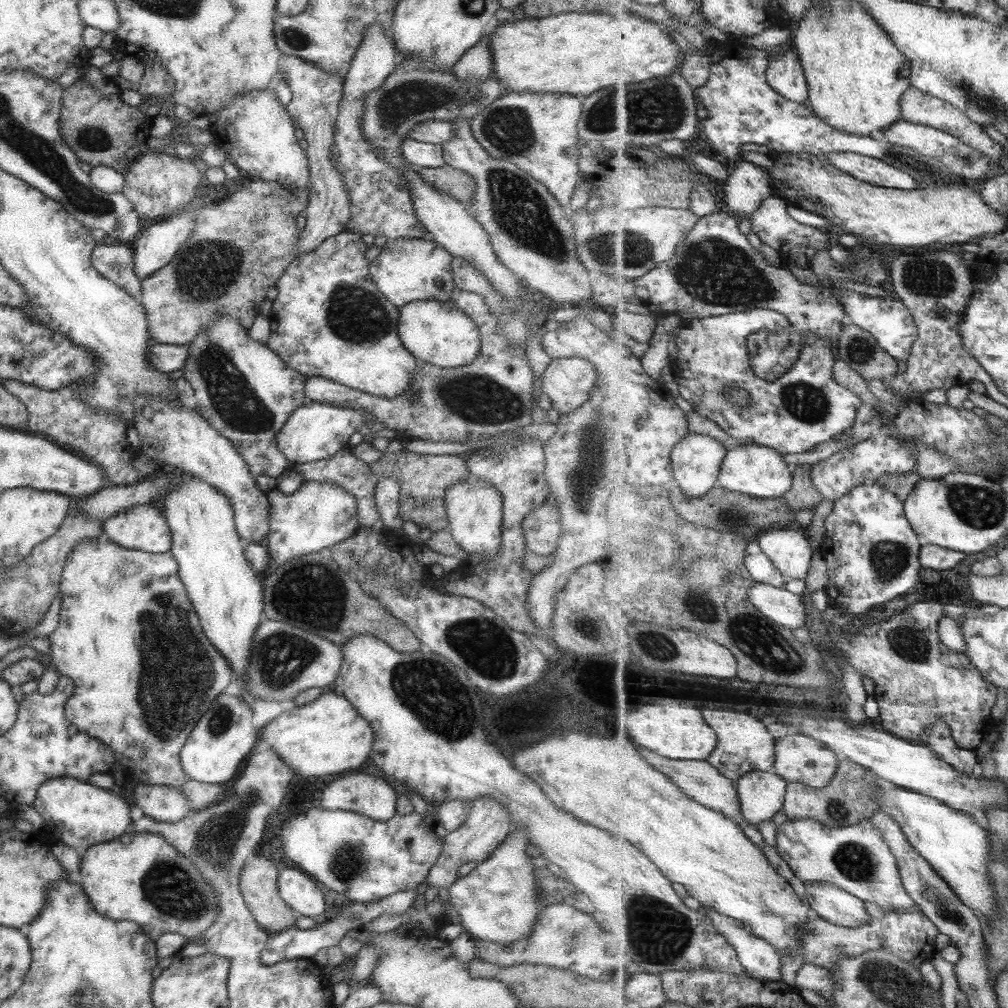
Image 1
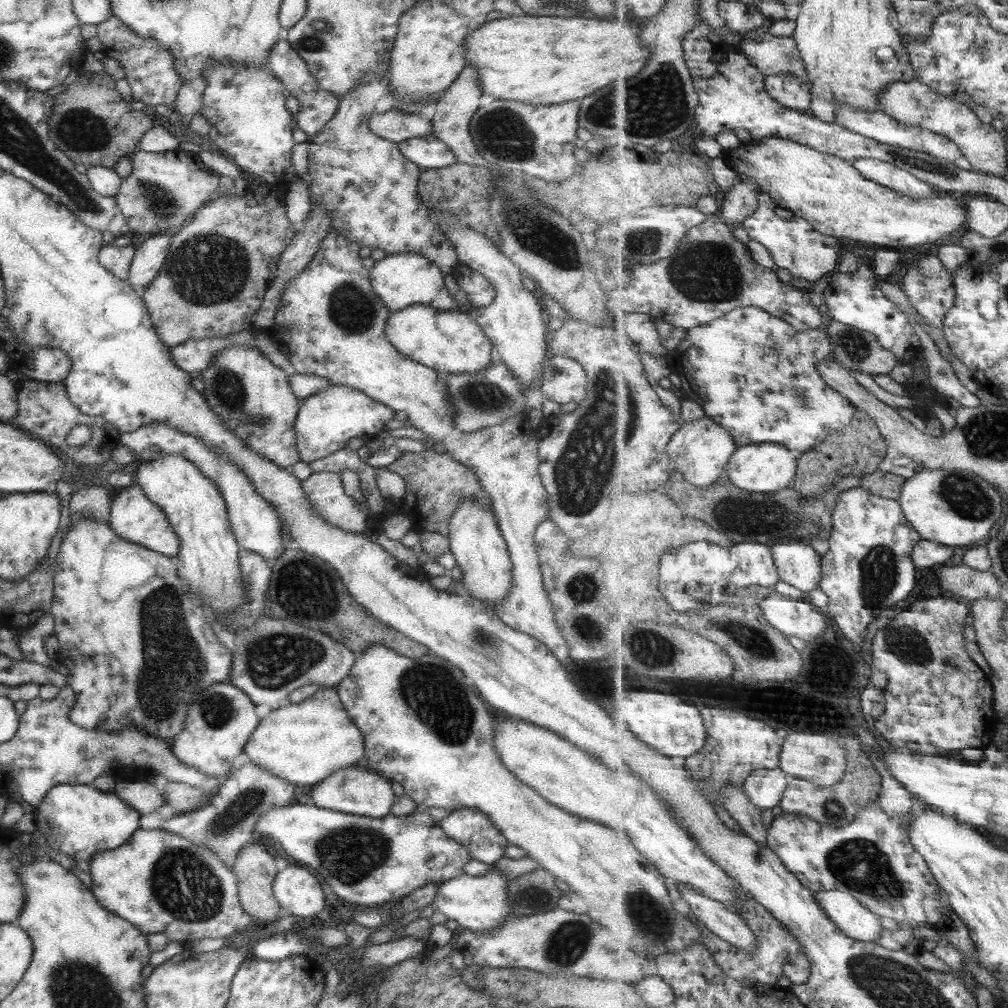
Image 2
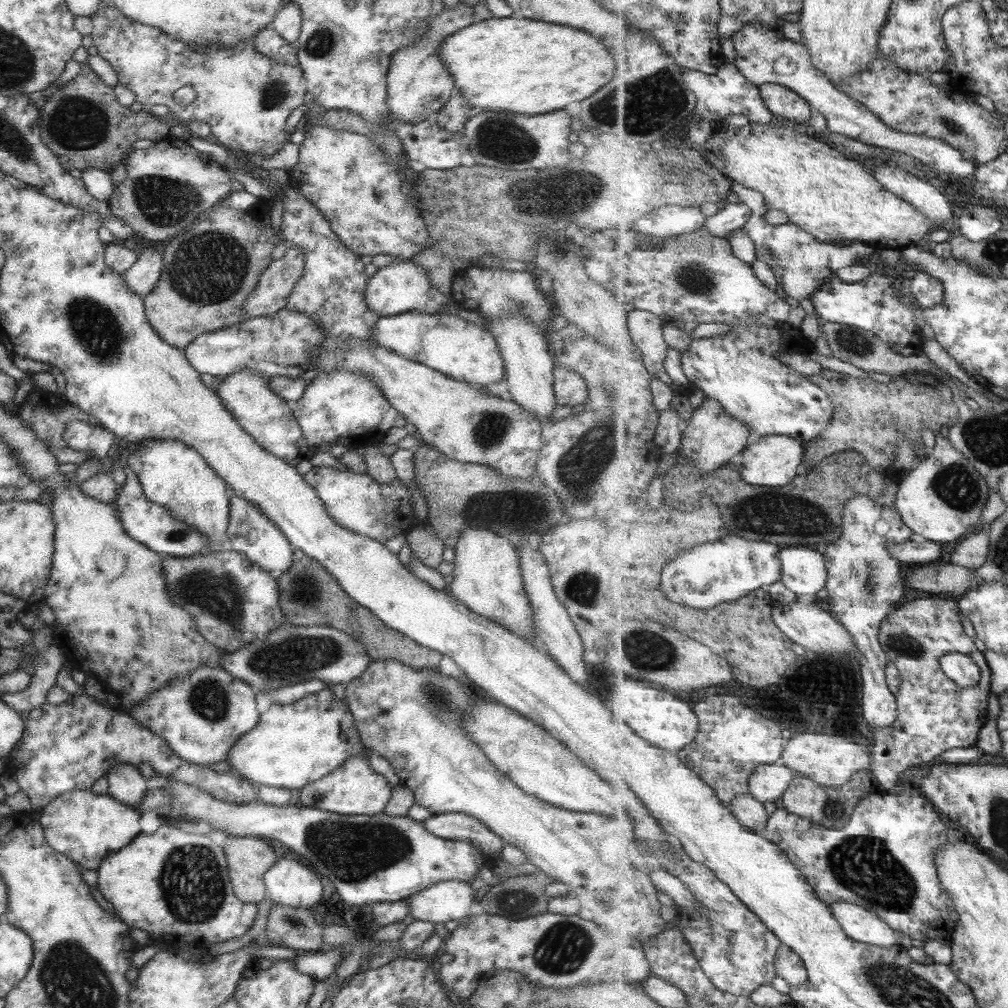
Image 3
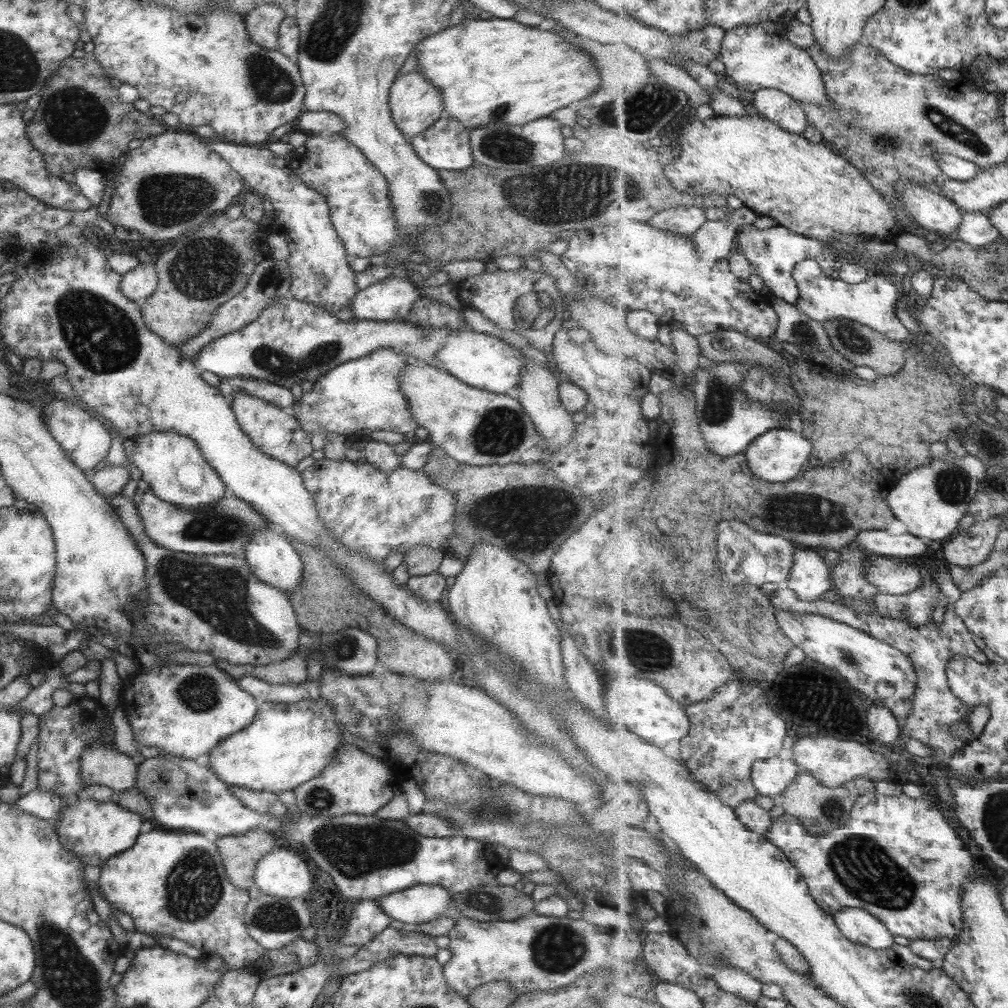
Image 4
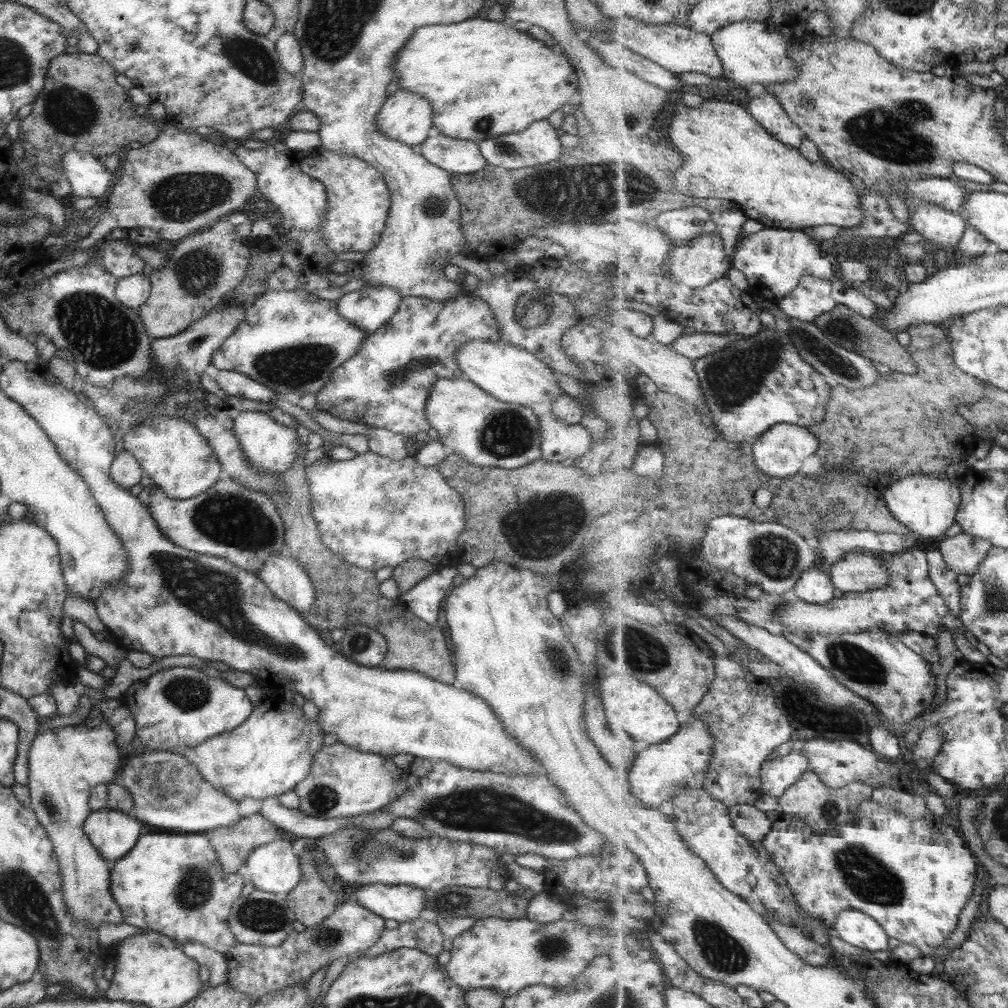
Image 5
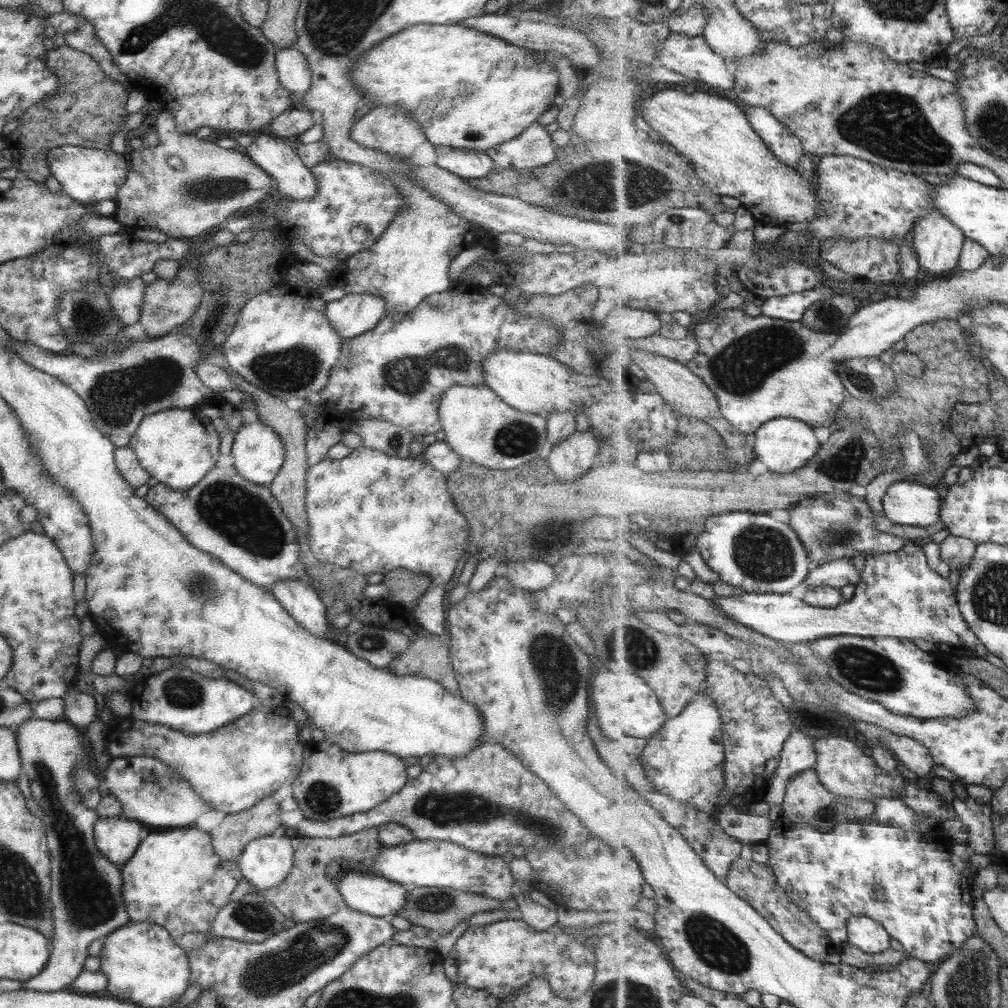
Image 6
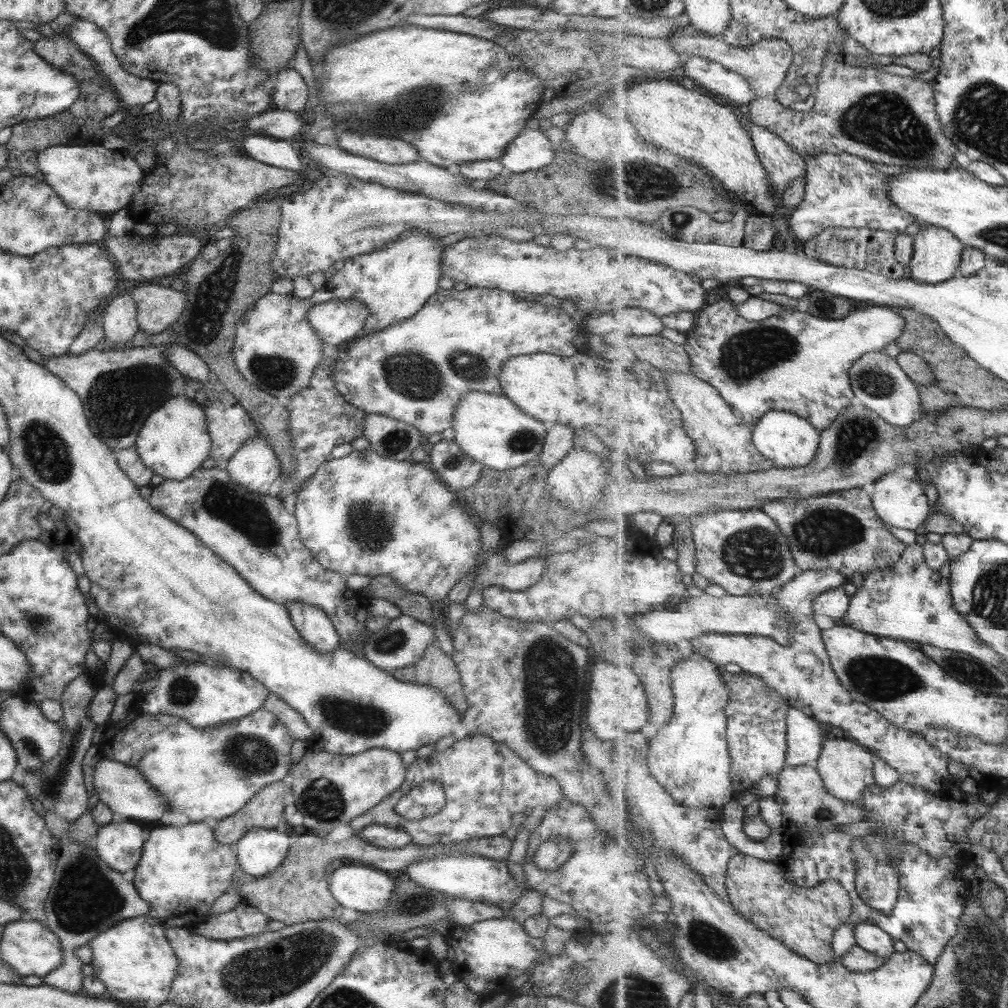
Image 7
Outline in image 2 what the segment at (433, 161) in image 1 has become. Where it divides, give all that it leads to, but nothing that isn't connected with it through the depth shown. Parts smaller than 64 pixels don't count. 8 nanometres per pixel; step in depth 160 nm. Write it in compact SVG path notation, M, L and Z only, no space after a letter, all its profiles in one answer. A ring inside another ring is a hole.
M427 135L396 143L400 153L421 170L455 164L453 153L435 137Z

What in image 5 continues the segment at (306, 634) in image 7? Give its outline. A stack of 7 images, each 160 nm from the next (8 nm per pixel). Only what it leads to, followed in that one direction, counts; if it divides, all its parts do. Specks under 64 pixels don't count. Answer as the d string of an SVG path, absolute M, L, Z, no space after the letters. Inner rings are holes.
M287 548L263 561L257 576L273 596L298 613L307 612L313 607L313 585L305 570L289 555Z

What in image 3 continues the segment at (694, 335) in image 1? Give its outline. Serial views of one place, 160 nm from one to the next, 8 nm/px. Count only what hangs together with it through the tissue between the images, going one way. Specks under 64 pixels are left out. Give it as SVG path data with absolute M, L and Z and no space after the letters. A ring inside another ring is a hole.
M741 323L739 325L731 326L729 333L726 335L692 339L689 347L682 351L682 367L690 380L689 387L691 390L700 388L703 390L703 392L705 392L707 397L717 399L719 402L721 402L724 409L730 415L742 420L747 426L749 426L750 431L756 439L769 435L783 435L800 440L803 444L805 444L805 442L817 438L821 433L827 430L828 424L832 422L833 411L836 410L836 407L835 404L833 404L831 396L829 396L819 384L813 381L811 377L797 372L796 369L791 368L789 365L785 364L784 361L780 360L779 356L782 352L791 351L794 349L798 352L804 352L807 348L813 349L813 342L807 343L804 338L793 339L791 336L787 336L788 334L789 333L784 330L771 329L771 327L767 325L761 325L758 323L755 323L755 325L749 325L749 323Z

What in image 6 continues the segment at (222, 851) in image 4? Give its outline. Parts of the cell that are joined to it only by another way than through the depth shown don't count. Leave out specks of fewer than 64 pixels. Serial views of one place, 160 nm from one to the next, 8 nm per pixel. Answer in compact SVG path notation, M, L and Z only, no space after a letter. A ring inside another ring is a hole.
M271 794L248 810L227 814L208 832L213 852L221 860L235 859L250 840L271 835L281 826L278 797L279 794Z

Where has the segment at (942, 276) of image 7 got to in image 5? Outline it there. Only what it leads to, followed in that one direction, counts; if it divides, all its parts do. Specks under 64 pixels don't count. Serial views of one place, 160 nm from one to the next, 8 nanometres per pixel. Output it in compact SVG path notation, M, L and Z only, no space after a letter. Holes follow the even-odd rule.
M922 202L909 218L910 230L918 232L925 240L941 251L947 258L953 246L958 246L967 230L967 222L939 204Z

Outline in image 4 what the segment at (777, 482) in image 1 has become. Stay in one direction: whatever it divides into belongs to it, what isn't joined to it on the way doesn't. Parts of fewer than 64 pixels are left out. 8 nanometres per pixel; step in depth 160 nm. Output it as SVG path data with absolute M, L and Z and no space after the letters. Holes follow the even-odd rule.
M775 429L756 438L744 455L748 458L753 474L769 482L787 482L797 478L806 467L809 467L813 452L813 441L803 432L790 429Z

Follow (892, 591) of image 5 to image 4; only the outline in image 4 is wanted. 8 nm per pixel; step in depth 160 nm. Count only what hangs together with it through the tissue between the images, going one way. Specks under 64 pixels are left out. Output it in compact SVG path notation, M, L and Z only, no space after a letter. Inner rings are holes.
M917 560L921 569L923 582L915 592L903 595L881 593L873 603L877 605L876 613L895 620L908 621L909 624L923 625L933 622L933 610L937 602L942 601L942 591L937 580L933 580L931 570L925 560Z

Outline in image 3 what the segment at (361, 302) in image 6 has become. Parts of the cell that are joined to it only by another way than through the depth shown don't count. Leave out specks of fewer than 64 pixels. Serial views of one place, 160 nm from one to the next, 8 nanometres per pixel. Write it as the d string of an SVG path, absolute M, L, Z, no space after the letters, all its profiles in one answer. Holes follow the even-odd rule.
M395 260L389 265L377 268L366 280L364 299L367 308L379 317L395 316L409 311L433 315L452 301L449 295L433 288L423 269L413 264L411 260Z

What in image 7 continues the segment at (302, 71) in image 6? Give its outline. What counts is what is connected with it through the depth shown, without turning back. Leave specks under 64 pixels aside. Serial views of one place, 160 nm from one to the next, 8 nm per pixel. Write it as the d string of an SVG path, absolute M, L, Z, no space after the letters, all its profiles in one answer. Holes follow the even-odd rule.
M288 66L277 71L274 77L273 91L270 94L272 109L301 115L307 100L311 98L301 76Z

